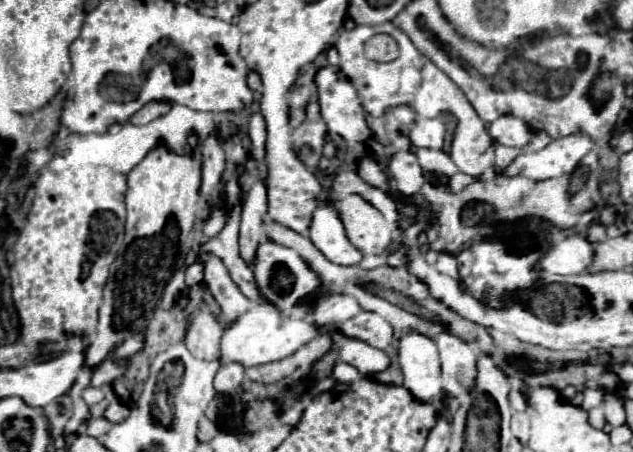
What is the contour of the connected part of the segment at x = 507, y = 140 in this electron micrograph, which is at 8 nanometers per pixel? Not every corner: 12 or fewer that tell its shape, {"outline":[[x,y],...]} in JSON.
{"outline":[[497,118],[487,132],[497,144],[521,148],[531,140],[529,124]]}

